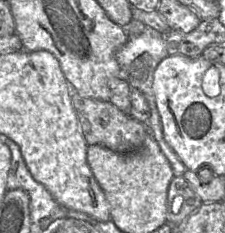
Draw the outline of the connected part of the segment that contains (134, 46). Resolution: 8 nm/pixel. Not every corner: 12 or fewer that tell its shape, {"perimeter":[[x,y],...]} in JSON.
{"perimeter":[[147,27],[116,52],[119,75],[147,100],[147,129],[174,176],[187,168],[162,139],[153,75],[168,56],[165,34]]}

